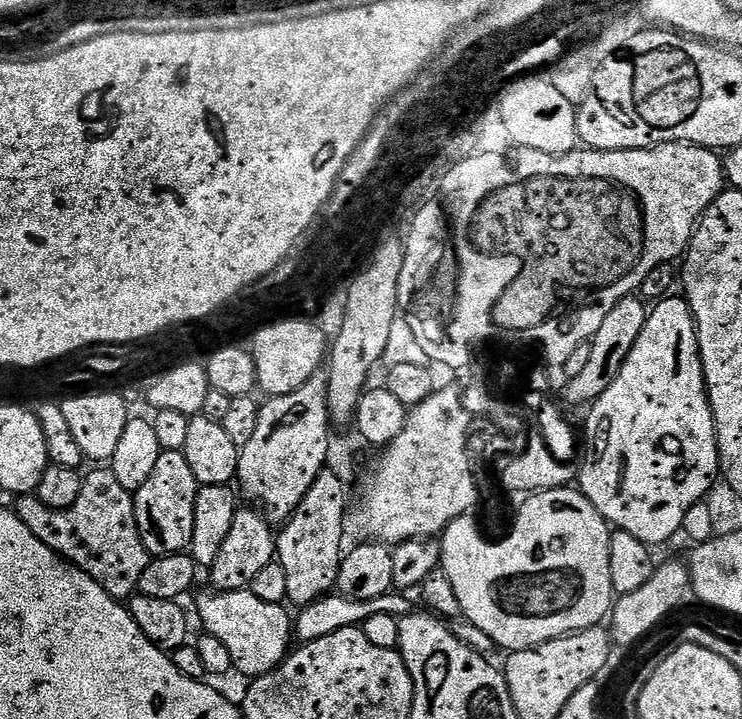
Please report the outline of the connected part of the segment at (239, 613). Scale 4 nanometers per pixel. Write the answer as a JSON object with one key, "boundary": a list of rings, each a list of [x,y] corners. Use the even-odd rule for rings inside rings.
{"boundary":[[[250,590],[207,591],[196,600],[200,620],[204,623],[203,631],[226,645],[226,650],[230,650],[233,669],[237,673],[240,671],[247,678],[265,676],[290,655],[294,644],[294,616],[287,612],[283,603],[264,602]]]}

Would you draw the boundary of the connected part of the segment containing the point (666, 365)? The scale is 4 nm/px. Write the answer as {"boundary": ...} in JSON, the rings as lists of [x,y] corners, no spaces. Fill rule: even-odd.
{"boundary":[[[673,294],[659,301],[649,311],[646,326],[642,326],[642,334],[638,334],[638,338],[634,342],[634,350],[630,350],[630,358],[626,358],[622,370],[618,370],[618,378],[614,378],[614,382],[610,382],[610,390],[606,390],[606,394],[602,394],[598,399],[592,401],[587,412],[588,421],[584,424],[584,438],[582,434],[582,458],[584,454],[584,460],[582,459],[582,463],[579,465],[579,491],[583,492],[585,498],[594,506],[594,510],[598,510],[600,517],[608,521],[613,529],[626,534],[634,534],[634,538],[638,538],[638,542],[649,546],[666,543],[675,532],[679,533],[683,529],[686,510],[690,510],[690,506],[701,503],[707,497],[704,495],[711,490],[716,476],[718,480],[721,475],[716,423],[708,401],[708,387],[704,381],[704,367],[700,357],[696,319],[692,317],[692,308],[688,305],[687,299]]]}

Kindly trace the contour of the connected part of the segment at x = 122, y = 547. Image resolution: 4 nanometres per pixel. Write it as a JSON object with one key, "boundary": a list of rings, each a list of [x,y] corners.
{"boundary":[[[96,466],[92,473],[87,473],[82,482],[82,494],[78,494],[78,502],[66,510],[54,510],[46,506],[35,494],[24,494],[14,504],[16,516],[50,550],[54,550],[59,556],[64,557],[70,564],[82,569],[94,582],[104,587],[115,600],[124,602],[139,589],[140,579],[149,562],[149,554],[142,538],[138,534],[138,522],[136,521],[136,502],[133,493],[126,490],[126,486],[118,483],[114,478],[111,467]]]}

